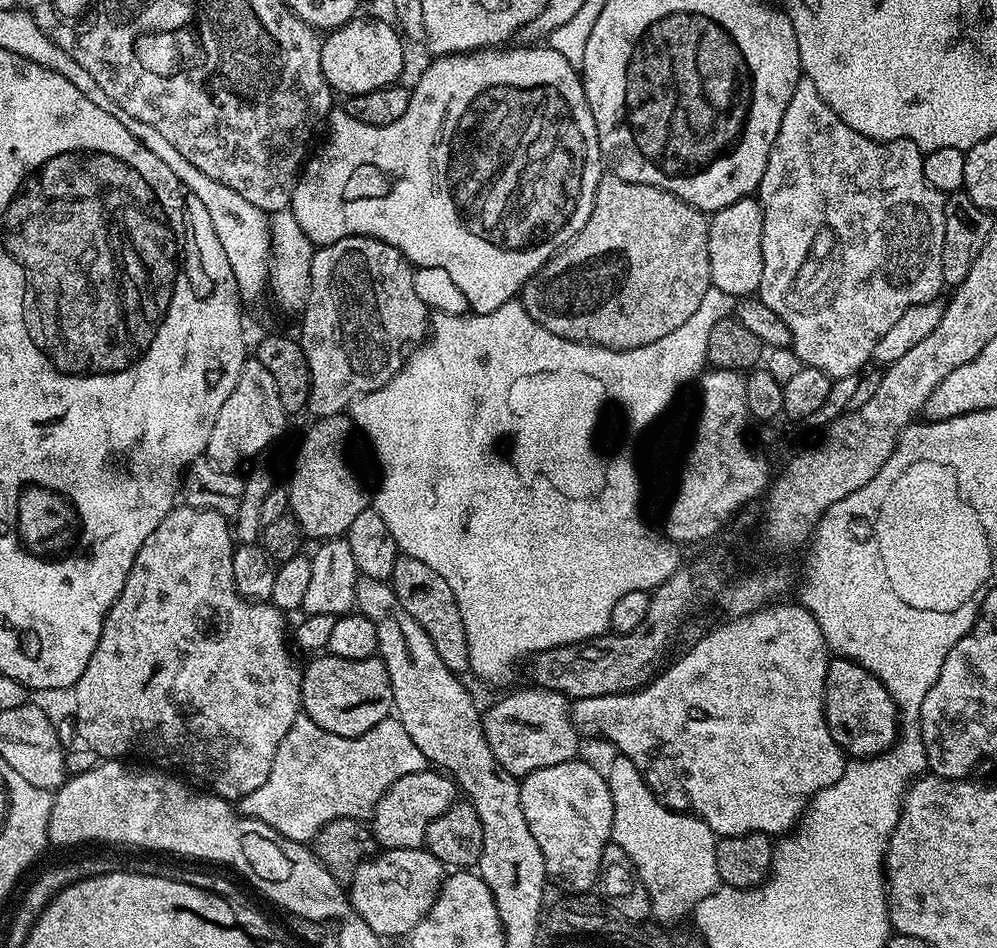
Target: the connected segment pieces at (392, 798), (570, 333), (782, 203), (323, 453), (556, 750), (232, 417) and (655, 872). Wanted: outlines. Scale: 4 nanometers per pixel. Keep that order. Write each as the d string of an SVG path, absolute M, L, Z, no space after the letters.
M425 770L400 778L378 802L370 817L370 827L381 849L419 848L434 818L446 814L458 800L458 787L451 776L440 770Z
M605 174L598 184L598 194L594 198L594 210L590 210L590 218L586 218L586 226L582 226L582 230L578 230L578 234L565 248L561 248L555 256L551 256L551 258L527 280L524 287L520 290L518 297L519 302L526 310L526 314L530 314L530 318L534 318L534 322L538 322L538 326L550 330L550 334L558 334L558 338L562 338L563 340L573 340L579 344L597 344L600 348L614 348L617 352L630 350L631 348L641 348L650 342L658 342L658 338L666 338L666 334L671 334L673 330L678 330L678 326L682 326L682 322L686 322L686 318L690 318L690 314L694 314L694 310L698 310L698 306L702 306L702 298L706 295L706 290L712 287L712 279L710 278L710 254L708 253L708 222L709 217L701 212L699 208L690 206L682 198L678 198L658 186L646 186L645 184L626 182L617 176Z
M801 75L798 86L794 86L794 95L790 97L790 103L786 106L786 114L782 114L782 126L778 126L778 138L774 138L774 146L770 150L770 158L766 162L766 170L762 174L762 182L758 189L758 199L760 209L764 217L762 218L762 282L758 289L758 298L766 306L770 306L770 310L774 310L774 314L778 314L778 318L782 318L782 322L786 322L788 327L788 335L790 337L791 351L796 351L796 356L801 361L801 365L817 368L833 378L839 378L846 375L854 375L861 371L860 367L864 363L871 361L874 354L874 346L878 340L882 338L886 330L890 330L890 326L894 326L894 322L898 322L898 318L902 318L902 314L906 314L906 310L910 310L912 306L919 304L931 304L937 299L936 296L940 292L940 288L945 287L942 278L942 238L946 234L946 214L944 213L945 193L934 190L934 186L930 186L930 182L926 182L926 174L924 173L924 153L921 152L918 145L909 140L871 140L862 134L858 134L858 130L850 130L850 126L846 126L846 122L842 122L842 118L838 118L838 114L834 114L834 110L830 110L830 106L826 106L826 102L822 102L822 94L818 94L818 90L814 87L814 82L810 82L810 78Z
M344 414L321 416L315 423L300 444L296 469L286 481L286 487L288 507L301 533L305 537L313 536L316 542L323 542L343 537L350 522L354 522L358 514L369 511L370 492L364 489L344 453L348 448L348 435L354 432L351 419Z
M531 686L520 688L504 696L489 712L483 713L486 742L494 750L494 758L510 775L517 778L529 776L534 770L558 766L558 762L577 759L582 737L572 725L568 713L570 701L561 692Z
M254 358L245 359L242 374L238 374L238 382L234 390L230 390L230 398L222 402L222 410L218 410L218 418L214 422L214 430L210 430L210 442L206 456L211 463L224 472L240 470L247 460L264 452L284 432L286 413L282 406L282 398L278 398L278 385L274 377L266 371L266 366Z
M619 754L613 755L613 760L606 767L606 779L610 798L614 802L614 822L612 823L611 843L622 846L634 862L638 870L638 878L646 886L646 894L650 894L650 906L652 907L651 919L657 920L660 926L672 926L679 920L684 920L693 915L702 902L702 898L713 896L716 889L721 887L720 875L718 874L718 862L716 861L716 833L706 826L697 816L687 812L676 812L667 808L663 802L652 793L651 788L640 773L640 768L630 762L630 758Z

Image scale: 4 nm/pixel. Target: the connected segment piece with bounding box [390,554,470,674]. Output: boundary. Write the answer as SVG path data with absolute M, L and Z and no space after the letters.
M407 554L397 555L390 581L398 602L410 613L410 618L430 634L430 642L434 642L434 650L438 650L438 658L451 672L464 674L469 671L468 639L466 626L462 622L462 614L458 610L458 602L454 598L454 590L450 590L446 578L434 574L426 562L418 562L418 558Z

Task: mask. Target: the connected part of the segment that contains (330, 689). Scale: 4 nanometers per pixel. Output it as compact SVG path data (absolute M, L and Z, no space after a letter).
M320 654L309 660L312 661L303 665L300 677L300 702L303 715L322 726L322 730L339 736L361 736L393 715L390 674L379 655L351 660Z

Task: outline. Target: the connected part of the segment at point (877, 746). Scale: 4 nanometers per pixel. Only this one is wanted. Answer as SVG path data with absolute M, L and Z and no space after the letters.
M832 658L826 670L824 687L824 717L830 734L839 748L852 758L871 758L888 751L898 739L902 721L894 698L874 674L854 660Z

